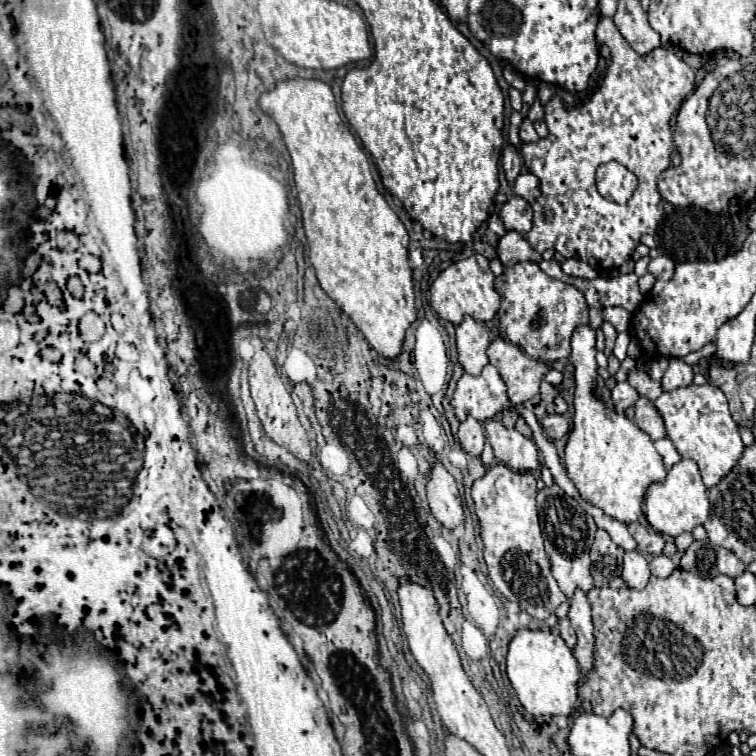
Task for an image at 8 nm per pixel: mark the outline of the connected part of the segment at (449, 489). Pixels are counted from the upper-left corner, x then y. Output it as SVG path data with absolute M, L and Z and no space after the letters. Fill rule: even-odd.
M435 464L431 480L427 482L427 504L431 514L449 530L465 526L463 502L455 484L455 478L441 466Z

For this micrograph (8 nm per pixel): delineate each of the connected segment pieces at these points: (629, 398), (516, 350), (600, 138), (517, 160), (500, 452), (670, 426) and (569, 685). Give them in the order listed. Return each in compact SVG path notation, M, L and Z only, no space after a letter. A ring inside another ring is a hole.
M619 382L613 390L611 390L611 398L613 398L613 408L623 414L629 406L633 406L639 398L637 390L633 386L629 386L627 382Z
M501 338L489 344L487 356L507 384L507 396L513 404L523 404L537 394L547 370L543 362L529 358L517 344Z
M607 16L599 18L595 36L597 44L607 44L611 50L611 64L607 66L601 86L593 92L591 98L587 98L573 110L567 110L563 100L559 96L553 96L545 104L545 122L549 128L549 136L521 146L521 156L527 170L541 182L541 196L533 204L533 228L525 234L525 238L537 252L545 252L551 248L565 258L583 260L595 270L611 270L623 266L637 248L639 238L647 232L655 232L659 220L663 218L663 198L657 190L657 182L659 176L671 166L671 152L675 150L671 138L671 118L681 108L681 102L693 92L695 72L673 50L655 48L647 56L637 54L619 34L613 20ZM609 160L617 160L619 164L627 166L639 180L639 186L627 204L605 202L605 198L597 192L597 164L605 164ZM545 210L551 210L553 216L545 218Z
M507 146L503 150L503 170L505 170L505 176L507 176L507 182L513 186L515 178L521 174L521 168L523 168L523 162L521 162L521 156L517 152L517 148L513 146Z
M491 420L485 426L489 444L497 460L517 472L533 472L539 468L539 450L531 438L525 438L517 430L507 430L501 422Z
M691 384L685 388L675 388L671 392L661 394L655 400L655 406L665 420L667 436L673 440L677 452L683 458L693 458L697 462L699 472L703 476L703 484L707 488L715 486L737 464L743 452L739 426L731 418L727 398L717 386Z
M519 630L515 634L507 654L507 676L519 702L533 716L571 716L579 706L579 664L563 638L551 630Z

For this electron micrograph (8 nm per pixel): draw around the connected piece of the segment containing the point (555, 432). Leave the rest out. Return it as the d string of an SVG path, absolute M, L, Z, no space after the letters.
M563 414L545 416L543 422L541 422L541 426L543 426L543 430L545 430L545 436L551 438L551 440L563 438L563 436L569 432L569 420L567 420L567 416L563 416Z

